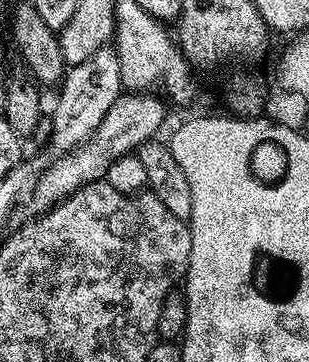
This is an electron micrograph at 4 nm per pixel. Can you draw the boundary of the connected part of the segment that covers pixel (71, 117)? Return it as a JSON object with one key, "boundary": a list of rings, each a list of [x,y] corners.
{"boundary":[[[106,47],[95,51],[91,59],[83,59],[83,63],[68,66],[59,92],[57,106],[51,110],[53,135],[49,138],[48,148],[54,149],[54,154],[62,155],[85,142],[99,127],[99,123],[103,123],[107,111],[111,111],[114,103],[122,97],[121,64],[116,52]]]}

